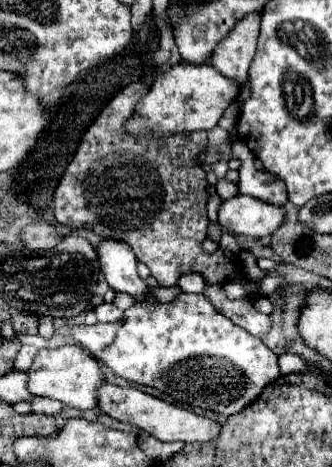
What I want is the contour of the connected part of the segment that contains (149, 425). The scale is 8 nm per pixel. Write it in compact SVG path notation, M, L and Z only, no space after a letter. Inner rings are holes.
M104 383L98 391L98 407L108 413L110 417L118 419L118 421L126 421L132 423L144 431L148 431L150 435L154 435L160 441L182 441L182 443L210 443L212 439L216 439L220 435L220 423L212 421L204 415L198 415L190 409L182 409L176 407L168 401L162 401L158 397L152 397L144 391L138 391L134 387L116 387L110 383Z

